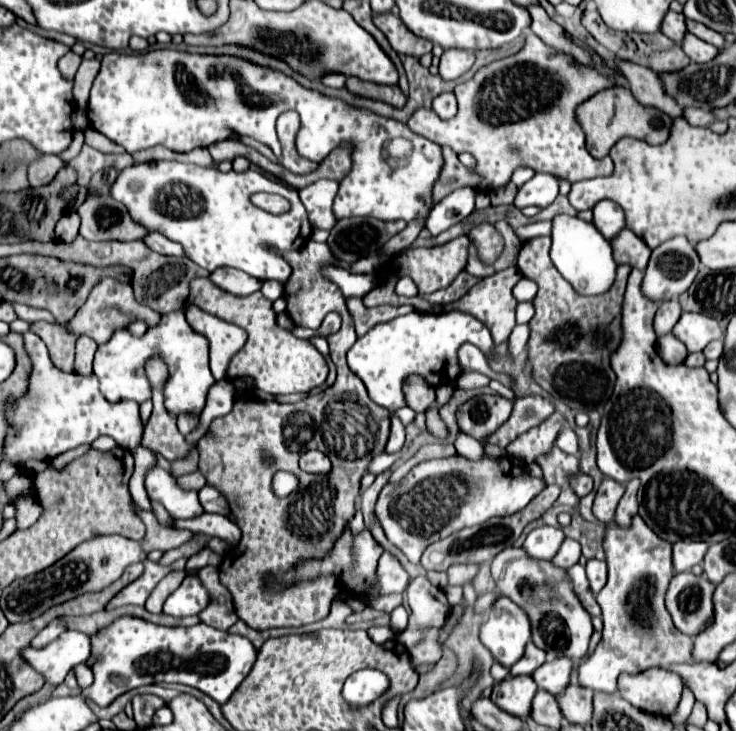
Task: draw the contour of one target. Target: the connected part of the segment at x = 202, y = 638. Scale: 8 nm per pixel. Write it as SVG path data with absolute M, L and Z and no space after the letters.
M126 615L126 619L118 617L114 623L100 629L96 635L90 635L92 657L96 657L96 663L92 665L94 683L86 687L84 693L100 707L110 705L118 695L130 689L150 683L190 685L222 705L250 673L258 655L254 645L246 637L230 633L204 633L204 623L186 629L188 639L194 641L192 645L158 645L132 649L132 633L134 617Z

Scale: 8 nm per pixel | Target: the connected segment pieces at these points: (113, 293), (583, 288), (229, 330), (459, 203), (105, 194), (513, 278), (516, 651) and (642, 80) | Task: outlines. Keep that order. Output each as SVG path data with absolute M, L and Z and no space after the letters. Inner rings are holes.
M106 278L92 289L92 295L89 295L88 301L78 309L76 317L70 321L70 327L80 335L92 337L96 343L104 343L112 337L112 333L116 329L126 327L136 319L142 319L148 325L148 329L152 329L156 323L160 323L160 317L162 315L152 311L150 307L144 307L142 303L136 303L134 291L129 284L122 283L117 279Z
M556 215L552 219L552 249L550 259L554 267L560 271L560 275L570 281L572 287L580 295L598 295L610 289L616 277L616 263L612 259L612 247L610 243L596 231L596 227L588 221L582 221L578 217L570 215Z
M187 299L183 301L183 309L189 325L210 341L210 369L214 379L224 379L230 359L246 343L246 331L216 315L204 313L196 305L188 305Z
M460 187L452 193L446 195L446 199L440 199L428 219L426 219L426 229L432 235L438 235L446 229L450 229L452 225L456 225L458 221L466 219L472 211L474 211L474 195L476 191L472 187Z
M104 167L100 171L96 171L90 179L88 191L90 187L94 187L96 195L88 195L88 199L78 207L78 215L80 215L80 235L84 239L90 241L108 241L108 239L116 239L116 241L132 241L132 239L142 239L148 231L134 223L126 211L126 207L122 203L116 203L110 195L110 185L114 183L114 167Z
M508 267L508 269L504 269L504 271L500 271L500 273L492 275L492 277L484 277L466 295L462 295L458 301L450 303L448 309L452 309L452 311L464 311L464 313L470 313L476 319L480 319L490 329L492 341L496 345L500 345L500 343L504 343L508 339L508 335L512 333L512 329L516 325L514 317L516 317L516 305L518 303L512 297L512 287L518 283L520 277L522 275L520 275L520 271L516 267Z
M500 595L492 605L486 623L480 627L480 641L498 663L510 669L520 655L524 655L524 647L530 641L528 615L508 597Z
M622 59L616 61L616 67L628 79L630 91L636 97L636 101L640 101L646 107L656 107L668 113L670 117L682 115L682 107L664 93L664 87L652 69L640 67L638 63L628 63Z

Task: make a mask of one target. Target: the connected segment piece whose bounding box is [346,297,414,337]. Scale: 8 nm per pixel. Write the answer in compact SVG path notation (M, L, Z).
M350 297L346 299L346 305L348 305L348 311L352 313L354 317L354 327L356 327L356 333L358 337L368 333L374 325L378 323L384 323L384 321L392 321L394 317L400 317L400 315L406 315L410 313L414 307L410 305L404 305L404 307L390 307L390 305L382 305L382 307L364 307L362 299L360 297Z

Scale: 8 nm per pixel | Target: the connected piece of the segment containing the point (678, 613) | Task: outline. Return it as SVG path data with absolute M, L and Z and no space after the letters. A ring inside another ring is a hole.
M676 573L666 591L666 609L672 615L674 625L696 637L706 621L712 617L712 593L714 583L694 573Z

